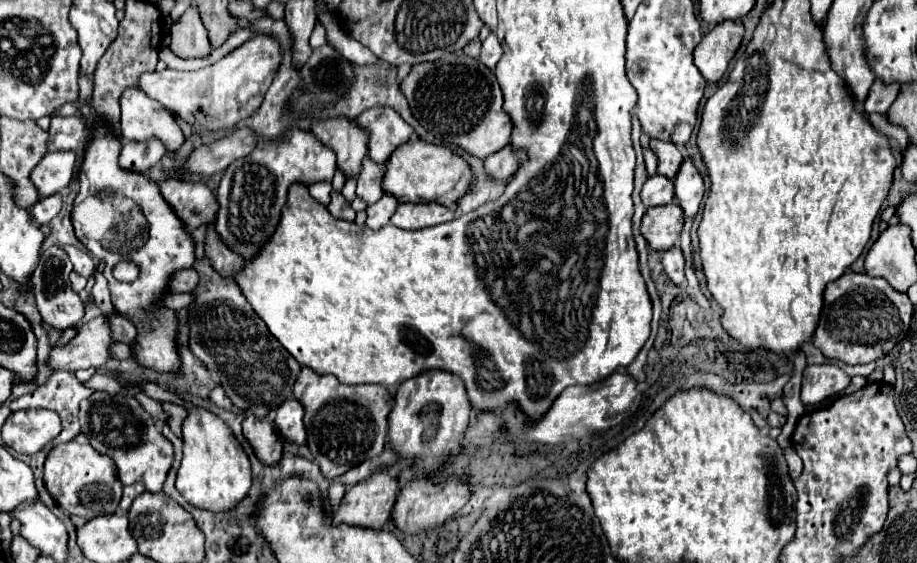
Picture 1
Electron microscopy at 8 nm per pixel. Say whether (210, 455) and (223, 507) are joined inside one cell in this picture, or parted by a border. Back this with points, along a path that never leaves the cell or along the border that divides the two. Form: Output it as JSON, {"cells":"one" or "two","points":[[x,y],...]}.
{"cells":"one","points":[[202,495]]}

